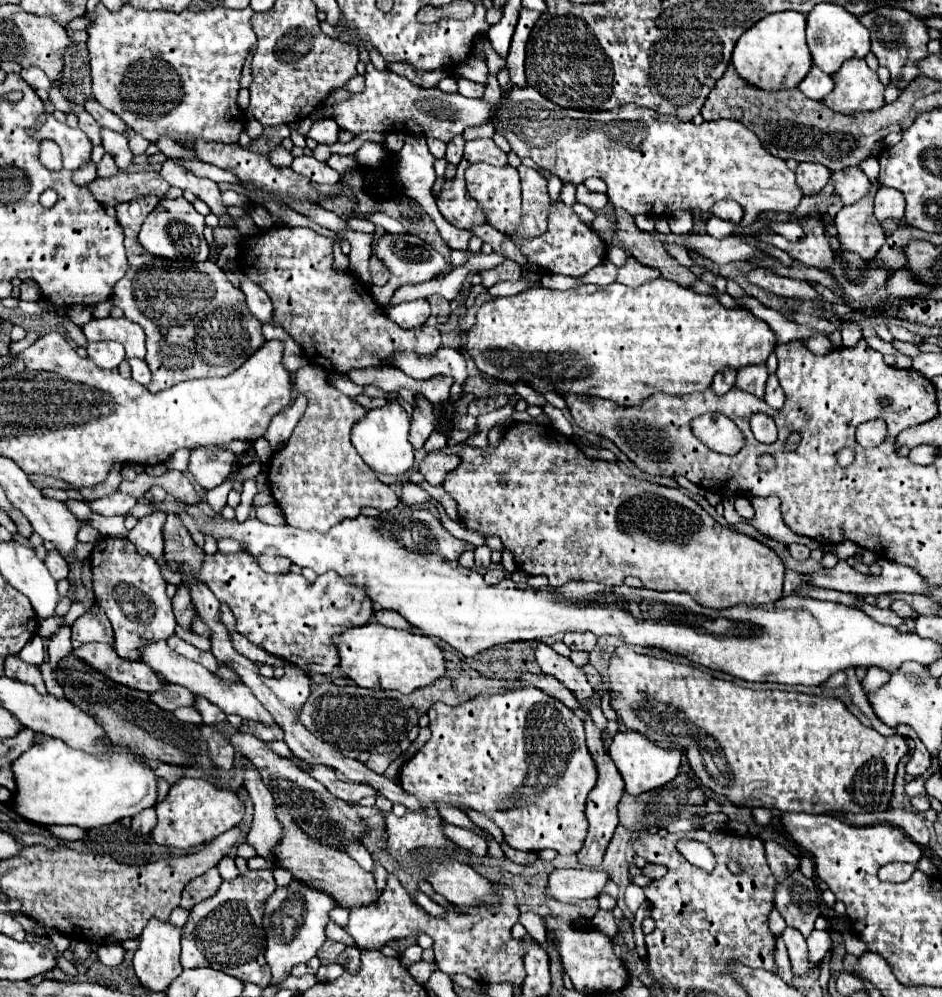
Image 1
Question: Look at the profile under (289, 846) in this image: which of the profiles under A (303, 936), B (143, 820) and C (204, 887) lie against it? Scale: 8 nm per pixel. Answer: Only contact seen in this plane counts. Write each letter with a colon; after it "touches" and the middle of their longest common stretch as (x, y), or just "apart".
A: touches (317, 889)
B: apart
C: apart

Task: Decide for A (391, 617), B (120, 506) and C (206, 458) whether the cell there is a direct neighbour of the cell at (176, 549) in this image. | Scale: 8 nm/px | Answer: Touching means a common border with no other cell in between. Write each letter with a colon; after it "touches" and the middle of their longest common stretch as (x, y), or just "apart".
A: apart
B: apart
C: apart

